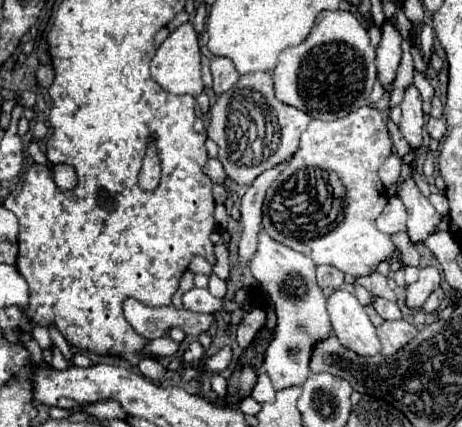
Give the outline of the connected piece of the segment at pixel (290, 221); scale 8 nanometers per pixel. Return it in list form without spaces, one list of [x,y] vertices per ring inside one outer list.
[[[362,106],[360,110],[338,118],[332,122],[312,120],[302,132],[300,150],[294,154],[290,164],[280,172],[280,176],[270,184],[264,198],[264,230],[278,242],[310,256],[316,264],[328,264],[344,274],[370,276],[376,272],[380,262],[394,256],[396,246],[388,234],[382,234],[374,222],[384,210],[388,196],[386,188],[378,178],[378,168],[392,154],[392,140],[380,112],[372,106]]]

